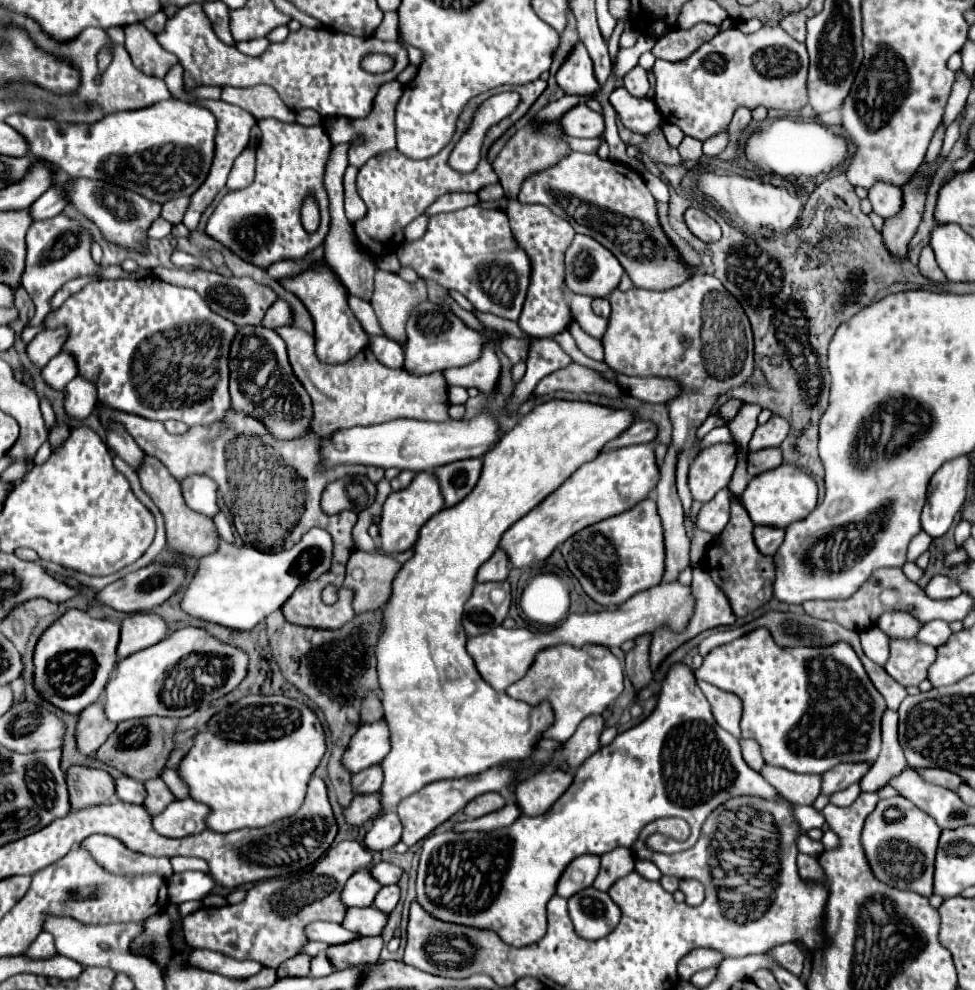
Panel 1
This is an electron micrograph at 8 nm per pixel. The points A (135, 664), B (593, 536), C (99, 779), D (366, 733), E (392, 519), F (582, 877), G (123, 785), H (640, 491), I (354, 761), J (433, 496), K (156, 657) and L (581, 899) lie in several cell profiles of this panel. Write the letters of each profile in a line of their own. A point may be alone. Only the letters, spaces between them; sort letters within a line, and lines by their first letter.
A K
B
C
D I
E J
F
G
H
L

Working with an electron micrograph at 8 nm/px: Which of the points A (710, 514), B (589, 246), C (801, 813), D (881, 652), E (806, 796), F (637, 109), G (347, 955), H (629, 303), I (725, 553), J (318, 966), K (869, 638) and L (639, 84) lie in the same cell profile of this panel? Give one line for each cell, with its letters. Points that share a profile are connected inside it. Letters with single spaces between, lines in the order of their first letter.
A
B
C
D K
E
F
G
H
I
J
L

